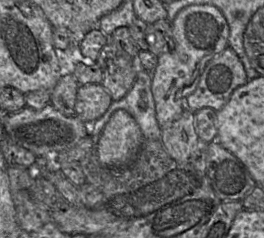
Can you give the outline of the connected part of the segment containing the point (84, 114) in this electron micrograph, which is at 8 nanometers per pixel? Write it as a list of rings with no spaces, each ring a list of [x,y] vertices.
[[[101,83],[79,85],[76,94],[75,116],[89,126],[103,116],[112,98]]]

